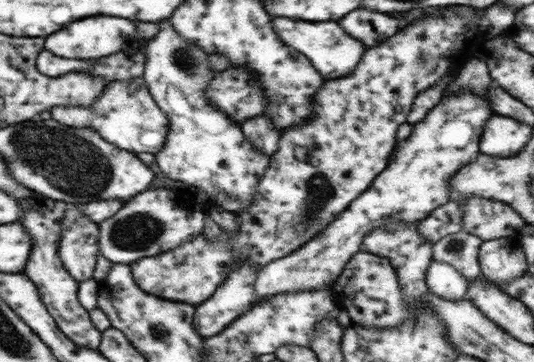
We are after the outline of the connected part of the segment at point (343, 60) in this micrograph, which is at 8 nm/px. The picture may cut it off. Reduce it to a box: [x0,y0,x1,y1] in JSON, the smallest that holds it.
[271,16,367,80]

